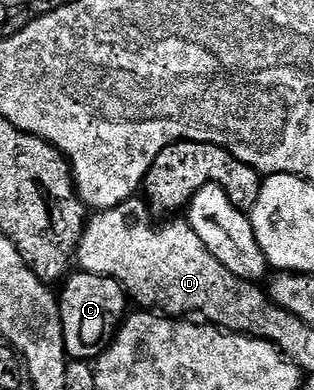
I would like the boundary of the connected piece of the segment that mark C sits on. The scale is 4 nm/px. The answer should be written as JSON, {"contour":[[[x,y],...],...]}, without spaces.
{"contour":[[[80,270],[79,275],[75,274],[71,273],[66,276],[62,284],[63,292],[58,292],[57,295],[65,337],[63,347],[72,360],[94,361],[103,354],[105,344],[119,330],[128,314],[129,296],[116,279],[94,275],[85,270]]]}

